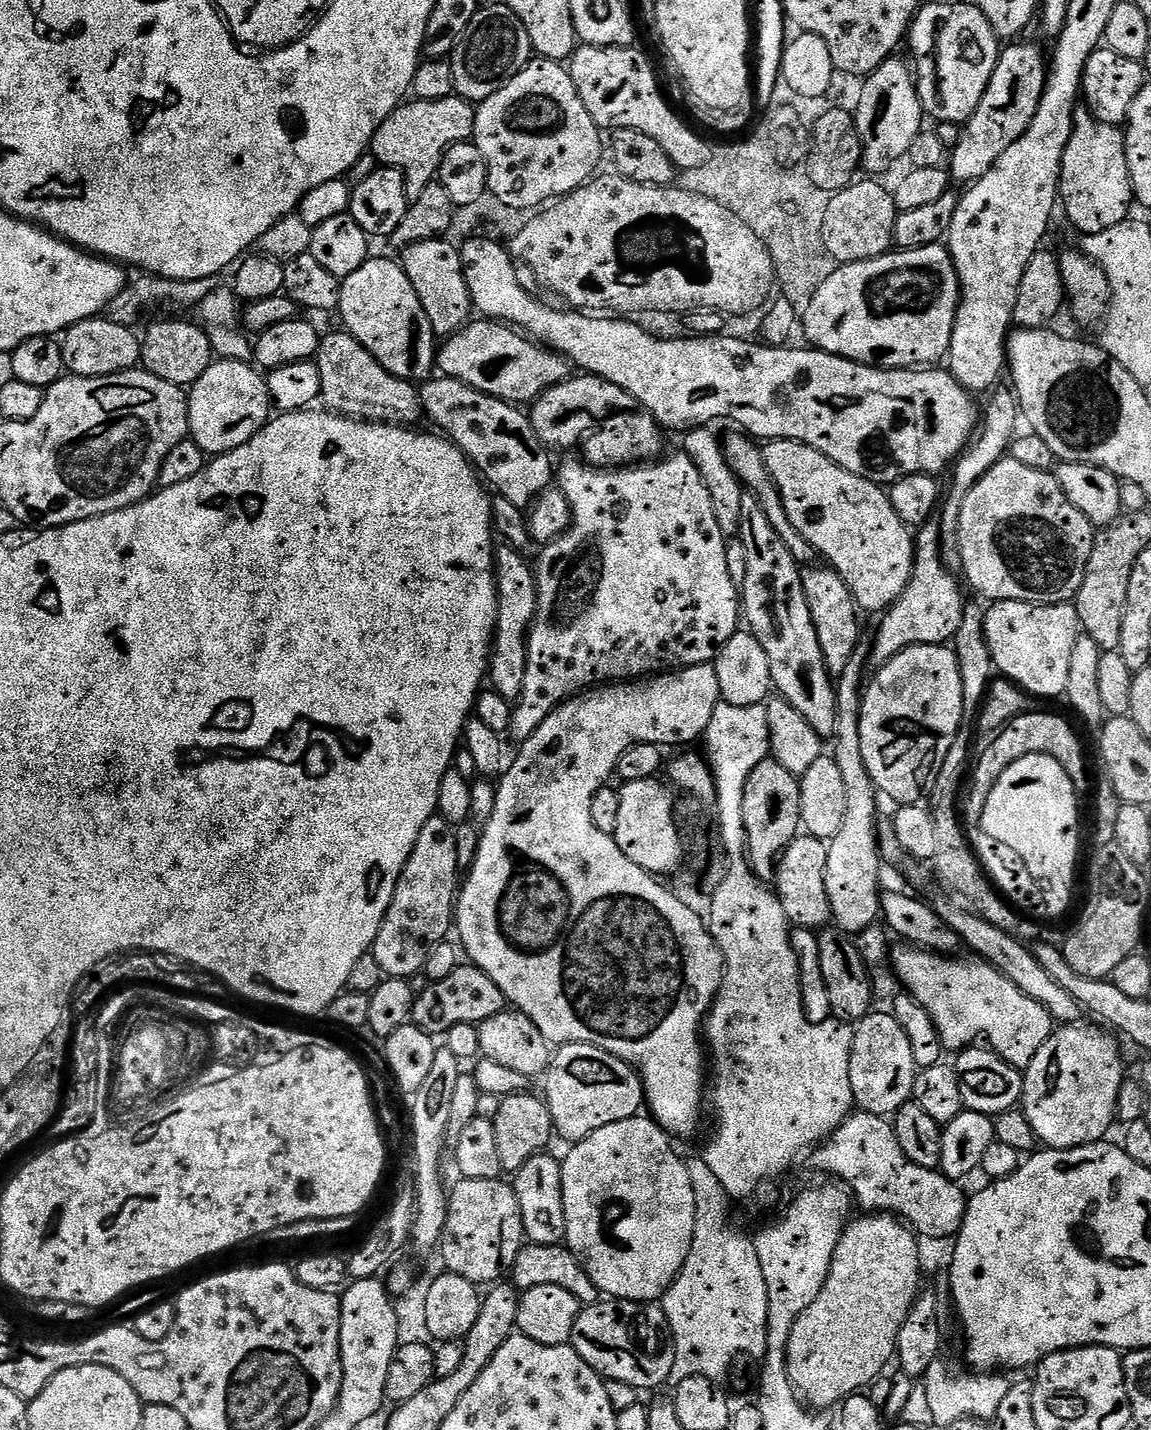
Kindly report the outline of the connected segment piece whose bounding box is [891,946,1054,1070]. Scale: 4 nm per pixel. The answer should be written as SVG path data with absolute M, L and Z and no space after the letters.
M896 946L891 949L891 965L896 977L934 1022L940 1040L949 1053L956 1054L975 1045L979 1041L976 1039L981 1036L984 1039L981 1041L986 1042L987 1047L997 1052L1003 1060L1010 1062L1010 1066L1024 1070L1034 1058L1034 1054L1038 1054L1041 1046L1052 1036L1054 1031L1052 1015L1041 1004L1034 1002L1034 998L1022 994L1022 990L1018 990L1018 986L1010 982L1010 978L1003 976L986 961L979 958L956 960L960 958L949 958L944 954L913 950L908 946L900 947L904 948Z

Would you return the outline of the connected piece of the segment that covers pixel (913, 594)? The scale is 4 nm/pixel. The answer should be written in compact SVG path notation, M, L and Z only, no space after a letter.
M929 522L919 525L914 539L916 541L916 557L910 582L895 604L883 613L884 621L881 622L880 629L876 632L876 640L871 641L870 664L873 669L881 668L883 664L890 662L890 658L894 658L910 646L919 644L947 645L955 637L958 626L964 617L965 589L962 587L957 573L944 563L944 557L940 550L939 523Z

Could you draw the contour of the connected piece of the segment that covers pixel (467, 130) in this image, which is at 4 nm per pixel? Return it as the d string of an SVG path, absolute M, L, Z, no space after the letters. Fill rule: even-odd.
M450 95L446 98L442 98L438 102L426 102L425 100L417 100L413 99L411 101L412 104L408 104L409 102L401 103L400 107L396 109L395 112L389 114L386 118L386 122L382 122L382 126L379 130L374 134L374 138L372 139L370 145L371 155L376 155L375 163L377 165L383 166L385 168L399 168L401 172L404 173L404 181L406 182L406 198L408 201L416 200L421 194L422 190L426 190L426 186L430 186L437 179L440 164L443 161L444 153L448 148L454 146L456 143L462 143L464 141L471 141L473 139L474 133L476 131L476 108L473 107L469 101L463 100L458 95Z

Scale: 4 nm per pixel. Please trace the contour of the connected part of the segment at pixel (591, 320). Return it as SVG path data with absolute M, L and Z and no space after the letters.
M473 238L463 241L459 245L460 257L464 263L464 273L466 274L466 286L472 295L472 307L481 317L501 321L517 330L523 330L531 339L538 344L543 344L546 348L551 348L554 352L559 352L565 360L576 364L581 373L600 376L603 380L608 380L614 386L626 390L647 412L659 422L661 429L669 430L673 428L677 434L691 432L693 428L703 428L715 425L715 420L732 419L736 423L737 429L743 430L747 435L760 442L769 440L796 440L800 444L810 446L826 458L830 458L838 466L845 468L850 474L858 474L870 482L881 486L891 486L904 476L930 476L940 474L944 467L955 465L959 455L968 447L973 439L974 433L978 428L978 404L974 401L973 393L967 392L947 370L941 370L936 366L924 366L919 370L909 370L906 368L874 368L870 364L856 364L853 360L847 360L841 356L835 356L829 352L822 352L818 348L769 348L763 343L755 342L751 344L748 340L739 340L736 336L729 334L717 334L715 336L693 335L692 340L659 340L656 336L651 336L648 332L643 332L636 324L631 324L628 318L608 318L612 320L595 320L595 315L585 314L580 310L564 310L559 312L556 308L551 308L548 304L539 304L526 289L520 285L520 276L516 273L517 265L514 257L503 243L483 238Z

